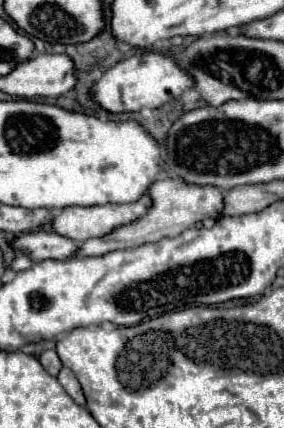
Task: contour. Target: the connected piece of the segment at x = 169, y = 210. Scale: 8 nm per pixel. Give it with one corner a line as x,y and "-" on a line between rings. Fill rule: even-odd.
159,177
155,179
149,189
147,189
153,205
147,209
147,213
127,225
119,225
115,227
111,233
103,235
103,237
93,237
87,239
83,243
79,243
77,247
77,255
83,257
101,257
109,251
117,251
117,249
133,249
139,247
143,243
151,243
151,241
159,241
163,237
177,237
179,233
183,233
185,229
193,227
197,221
203,221
205,217
219,217
219,211
223,207
223,195
219,189
205,185
187,185
179,179
171,179
171,177

